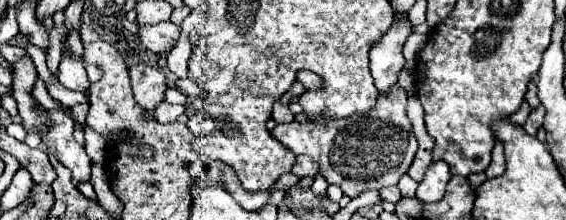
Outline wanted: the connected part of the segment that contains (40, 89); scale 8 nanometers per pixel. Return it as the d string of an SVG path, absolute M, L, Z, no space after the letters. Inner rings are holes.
M38 77L36 80L36 83L34 85L32 92L32 97L33 99L39 103L41 106L43 106L46 109L63 109L64 112L69 115L70 117L72 117L72 113L71 113L71 109L70 107L66 107L64 106L62 103L60 103L59 101L55 100L54 98L52 98L45 85L43 80Z

